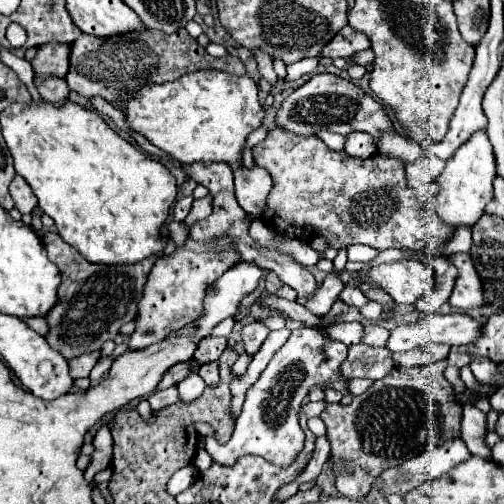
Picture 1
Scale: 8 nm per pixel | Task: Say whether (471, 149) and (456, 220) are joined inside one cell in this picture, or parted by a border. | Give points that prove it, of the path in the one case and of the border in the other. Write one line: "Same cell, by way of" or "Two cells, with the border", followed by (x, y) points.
Same cell, by way of (452, 195)

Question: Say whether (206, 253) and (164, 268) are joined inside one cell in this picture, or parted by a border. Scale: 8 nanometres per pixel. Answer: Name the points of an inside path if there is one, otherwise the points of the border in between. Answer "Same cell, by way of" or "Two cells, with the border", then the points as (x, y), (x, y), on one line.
Same cell, by way of (170, 263)

